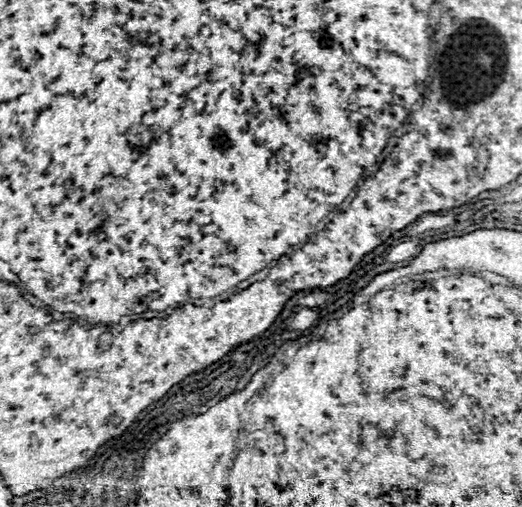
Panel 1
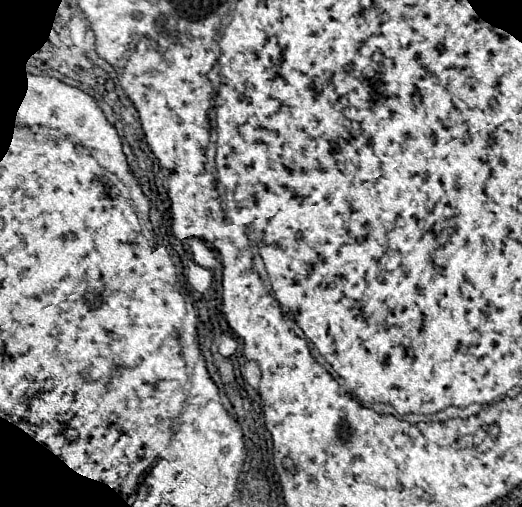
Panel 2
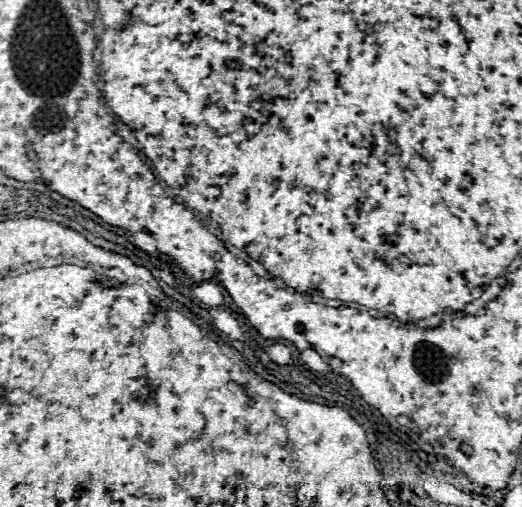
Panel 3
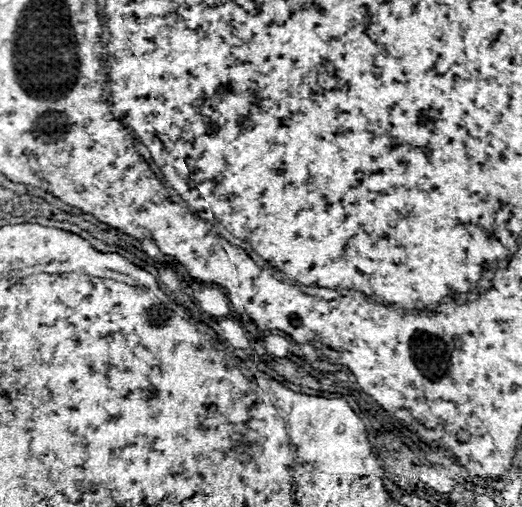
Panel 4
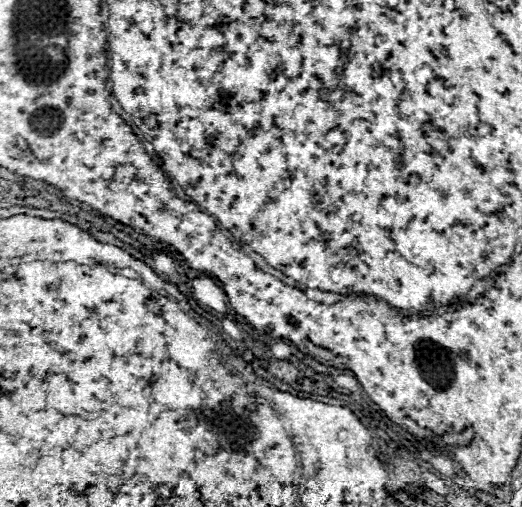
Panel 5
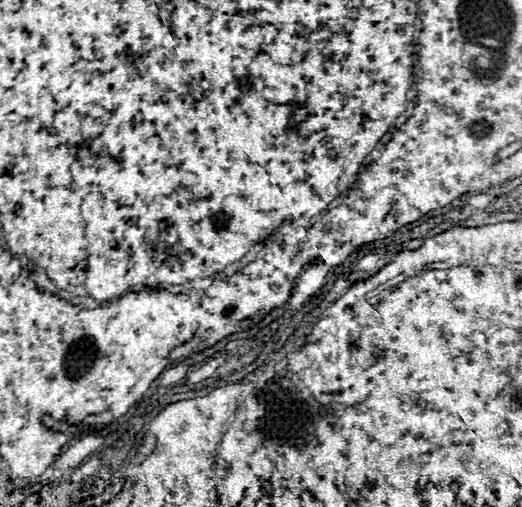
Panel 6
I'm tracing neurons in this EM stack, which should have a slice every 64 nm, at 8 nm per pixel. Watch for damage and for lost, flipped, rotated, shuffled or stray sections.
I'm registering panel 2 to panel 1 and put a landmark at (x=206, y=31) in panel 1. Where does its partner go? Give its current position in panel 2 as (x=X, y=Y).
(x=432, y=112)

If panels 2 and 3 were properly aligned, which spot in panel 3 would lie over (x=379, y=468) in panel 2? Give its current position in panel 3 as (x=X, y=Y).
(x=478, y=371)

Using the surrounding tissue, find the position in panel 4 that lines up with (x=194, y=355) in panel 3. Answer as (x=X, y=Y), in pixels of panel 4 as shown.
(x=197, y=362)

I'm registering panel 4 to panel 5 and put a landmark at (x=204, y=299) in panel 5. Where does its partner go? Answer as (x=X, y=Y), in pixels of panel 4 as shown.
(x=207, y=306)

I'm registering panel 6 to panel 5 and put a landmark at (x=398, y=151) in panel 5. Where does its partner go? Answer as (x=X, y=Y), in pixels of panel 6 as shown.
(x=118, y=144)

